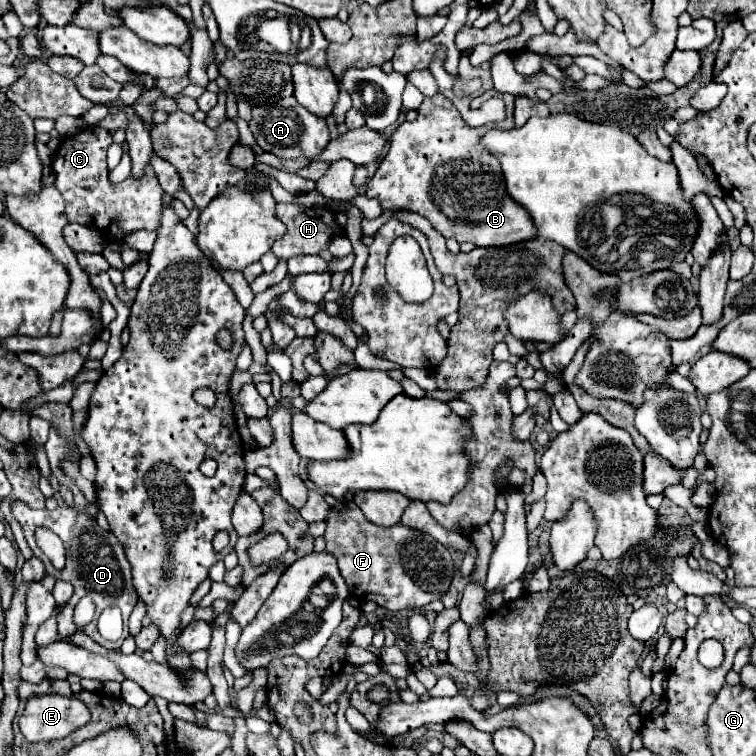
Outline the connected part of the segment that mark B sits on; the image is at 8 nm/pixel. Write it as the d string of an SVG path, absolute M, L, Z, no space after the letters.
M487 91L483 101L489 97L501 97L507 103L505 121L477 129L469 127L455 105L437 93L437 97L423 99L417 121L405 121L393 131L391 137L385 137L369 127L359 127L331 141L323 149L323 155L319 155L319 161L333 163L345 157L355 165L367 165L381 155L383 145L389 141L385 159L381 161L375 177L371 177L367 183L367 197L379 199L383 209L391 207L423 215L445 239L453 237L459 243L471 241L477 247L507 247L513 243L531 241L537 237L537 227L531 215L511 199L499 161L481 145L481 137L489 129L513 129L515 97L511 93Z

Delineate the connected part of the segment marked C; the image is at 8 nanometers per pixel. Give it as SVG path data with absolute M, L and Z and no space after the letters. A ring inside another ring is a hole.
M87 127L71 139L63 139L61 147L53 155L55 187L65 199L65 213L71 223L93 225L109 235L109 239L123 239L139 229L155 231L161 221L161 197L163 189L153 169L143 175L145 179L127 177L119 185L109 183L106 155L111 145L111 133L101 127ZM135 201L135 203L129 203Z

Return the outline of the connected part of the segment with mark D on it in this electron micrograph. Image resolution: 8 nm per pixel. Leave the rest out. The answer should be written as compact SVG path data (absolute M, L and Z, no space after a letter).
M11 501L11 511L13 511L13 517L21 523L23 531L25 531L25 539L31 547L31 551L35 553L35 557L39 557L39 547L35 543L35 529L37 527L45 527L45 529L51 529L53 533L57 533L61 537L61 541L65 543L65 549L67 549L67 565L65 569L59 573L55 567L51 565L45 565L47 567L47 573L49 575L55 575L57 579L61 577L63 581L69 581L73 583L75 587L75 593L73 597L69 599L67 607L61 611L59 615L59 639L65 641L69 639L75 631L77 631L77 625L73 623L73 609L77 605L77 601L85 595L89 595L95 605L97 605L97 613L95 613L95 619L93 623L89 623L83 633L89 635L93 641L97 641L101 647L105 649L117 649L119 643L111 643L111 641L105 641L103 637L99 637L99 631L97 631L97 617L101 615L101 611L105 607L111 607L111 605L117 605L121 611L123 611L123 621L127 625L127 619L135 607L135 603L139 601L137 597L137 591L131 583L131 573L129 573L129 561L125 559L125 553L123 553L123 547L121 543L115 539L115 535L111 535L109 531L103 531L89 515L83 515L81 511L77 509L71 509L71 507L57 507L55 511L35 511L27 505L23 505L23 501Z

